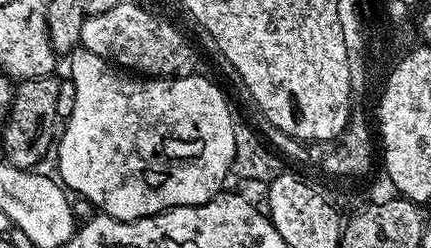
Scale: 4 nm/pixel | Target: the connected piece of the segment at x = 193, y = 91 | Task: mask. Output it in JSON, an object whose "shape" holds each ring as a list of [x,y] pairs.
{"shape":[[[81,47],[69,54],[68,61],[70,61],[68,79],[76,87],[76,104],[72,107],[72,115],[65,118],[64,128],[57,138],[56,160],[58,163],[57,176],[71,194],[79,193],[80,196],[87,197],[98,208],[95,210],[101,211],[105,216],[115,217],[118,221],[138,221],[142,217],[151,217],[162,213],[165,209],[175,209],[181,205],[203,205],[205,201],[211,201],[218,196],[220,190],[225,186],[222,184],[231,176],[230,164],[233,161],[233,153],[236,151],[233,135],[236,117],[230,114],[230,105],[226,102],[225,95],[208,78],[198,77],[199,75],[188,77],[131,75],[116,67],[113,61],[100,55],[92,55],[92,51]]]}

